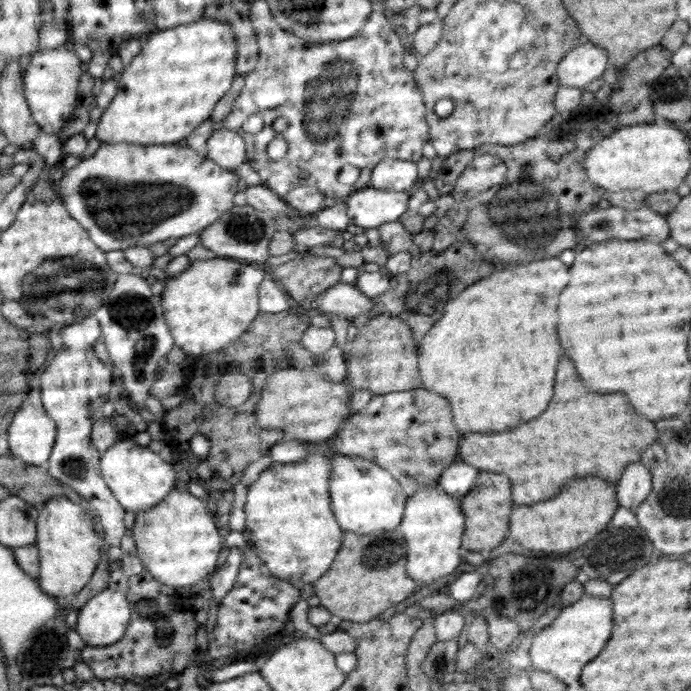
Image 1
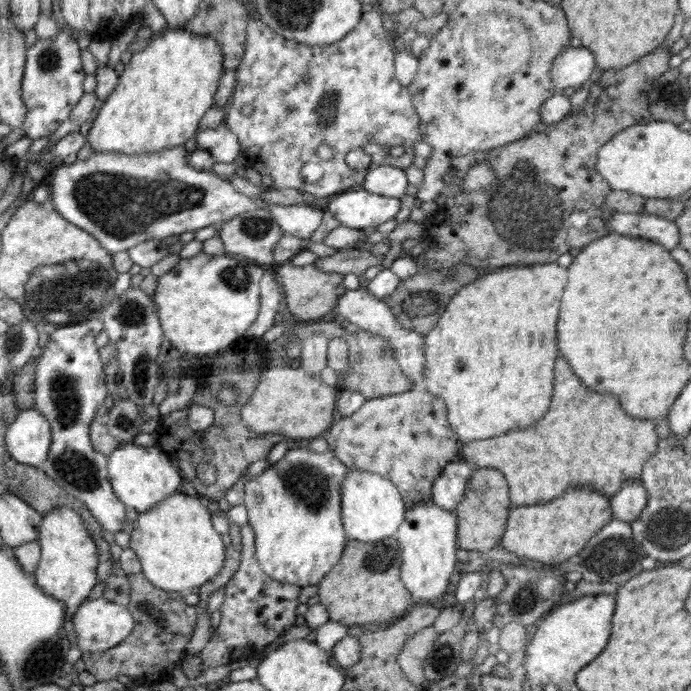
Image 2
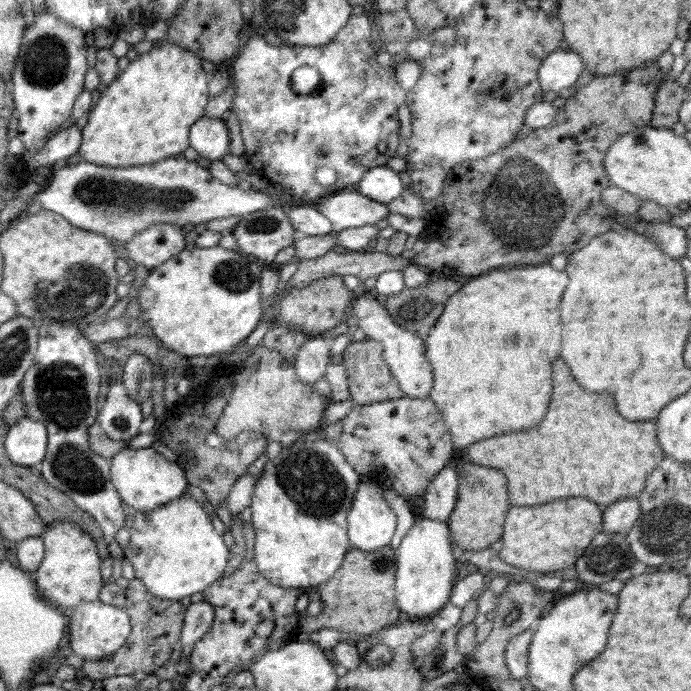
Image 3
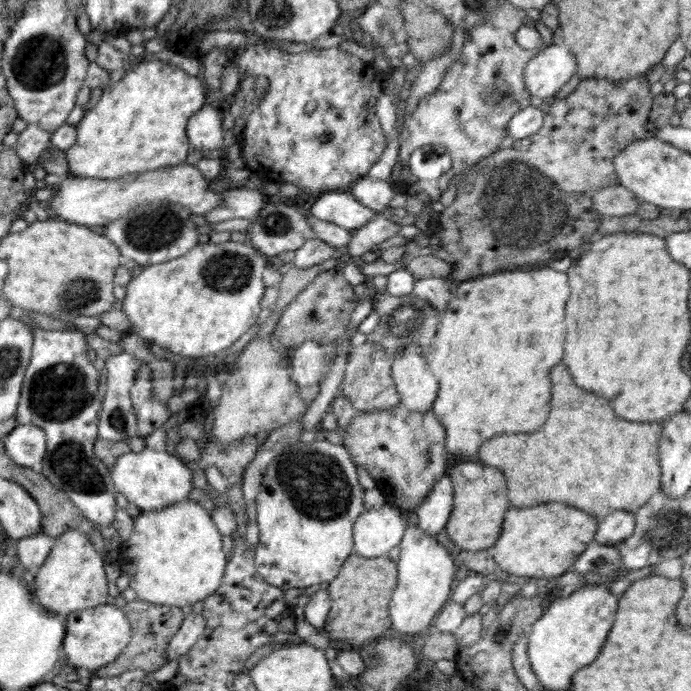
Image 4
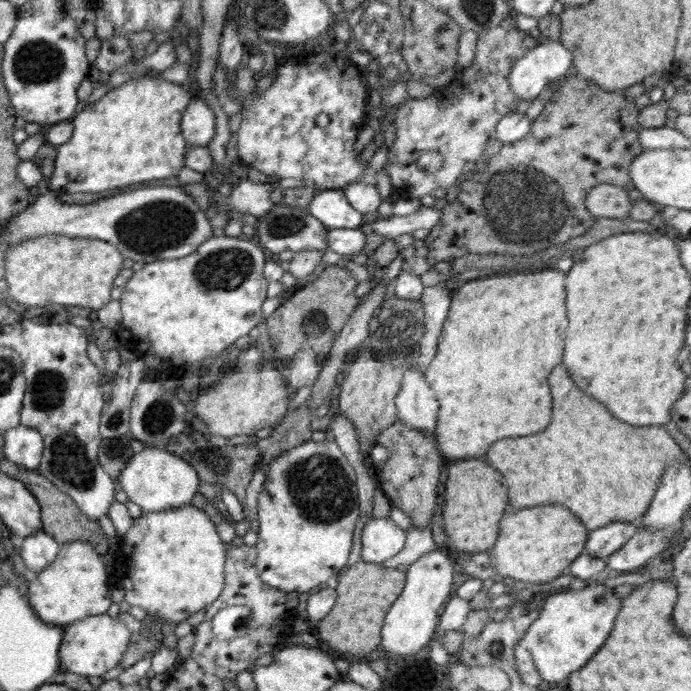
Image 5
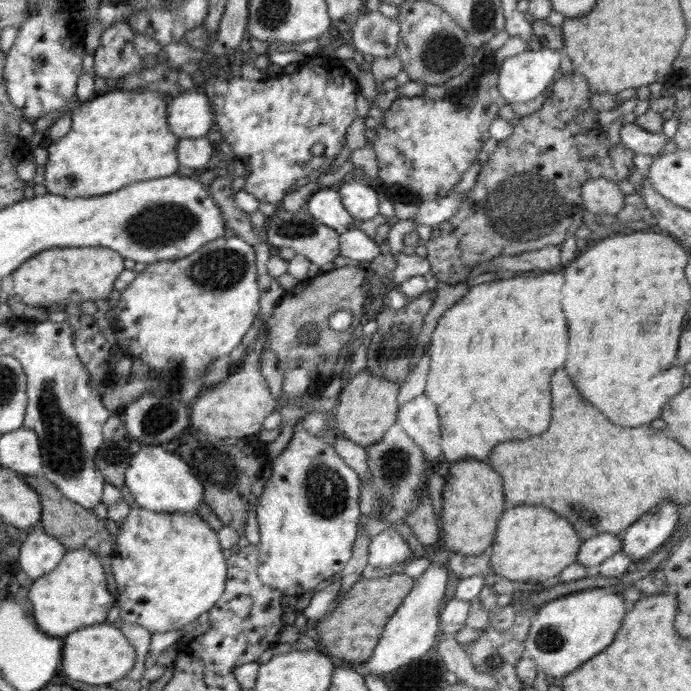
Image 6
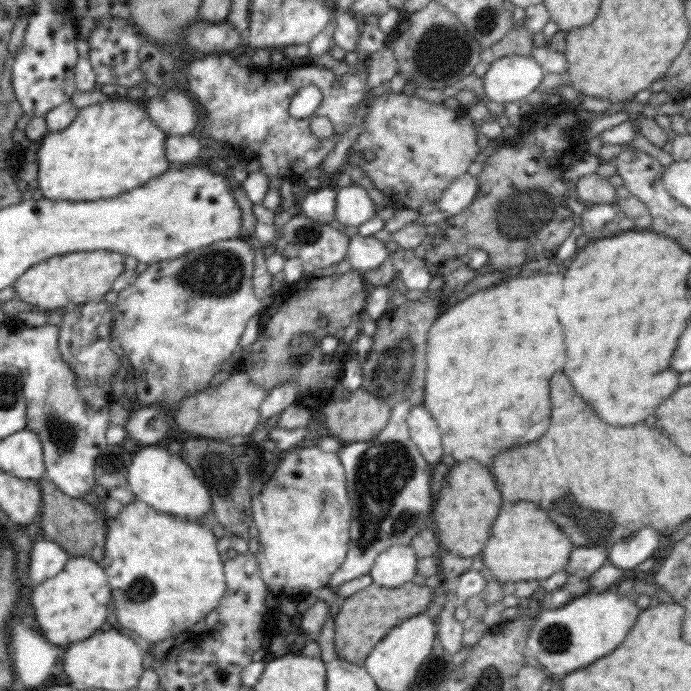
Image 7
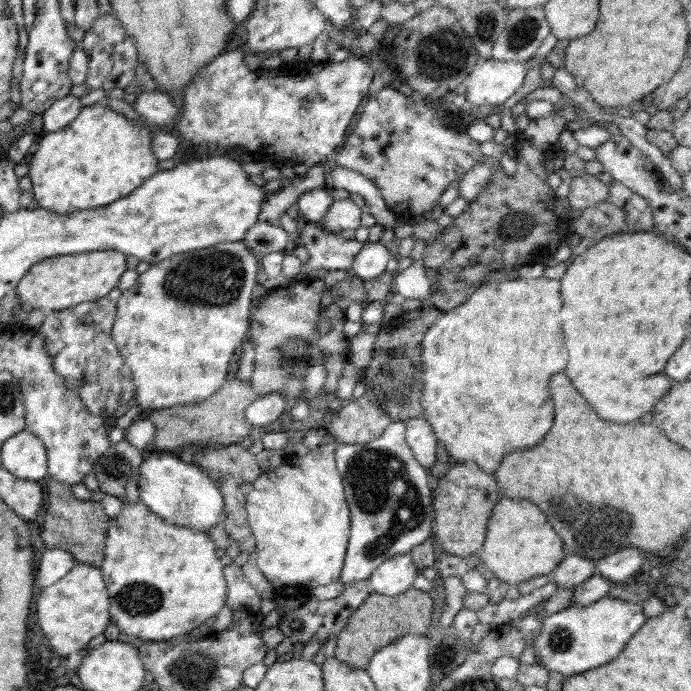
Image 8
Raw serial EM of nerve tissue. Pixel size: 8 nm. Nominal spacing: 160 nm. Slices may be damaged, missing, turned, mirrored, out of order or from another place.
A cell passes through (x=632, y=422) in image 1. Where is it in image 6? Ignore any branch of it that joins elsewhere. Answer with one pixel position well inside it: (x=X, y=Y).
(x=603, y=478)

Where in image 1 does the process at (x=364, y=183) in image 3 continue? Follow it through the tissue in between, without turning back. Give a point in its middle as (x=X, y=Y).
(x=392, y=175)

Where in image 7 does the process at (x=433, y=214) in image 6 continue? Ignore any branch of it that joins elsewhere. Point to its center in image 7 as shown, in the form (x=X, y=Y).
(x=461, y=194)

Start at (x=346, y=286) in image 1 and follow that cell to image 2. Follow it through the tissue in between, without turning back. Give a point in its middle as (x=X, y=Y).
(x=358, y=308)

